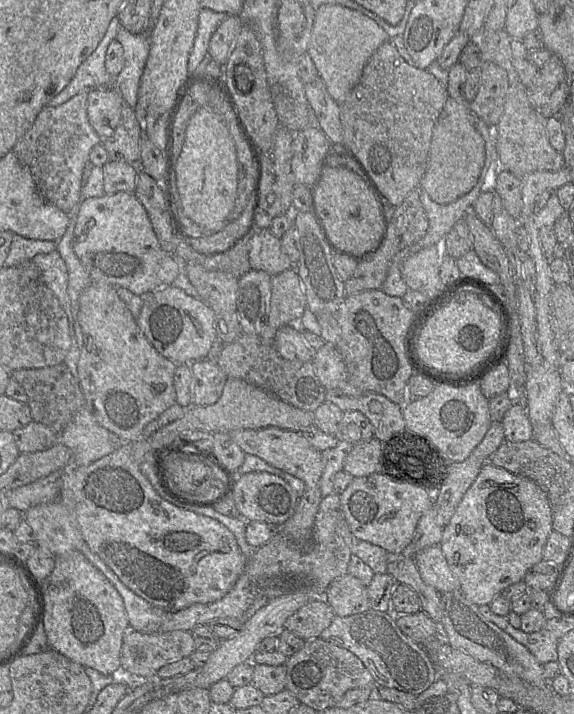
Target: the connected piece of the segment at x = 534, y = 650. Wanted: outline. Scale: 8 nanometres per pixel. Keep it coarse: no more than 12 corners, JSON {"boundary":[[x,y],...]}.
{"boundary":[[489,605],[480,613],[525,646],[540,664],[558,660],[558,641],[543,628],[526,633]]}

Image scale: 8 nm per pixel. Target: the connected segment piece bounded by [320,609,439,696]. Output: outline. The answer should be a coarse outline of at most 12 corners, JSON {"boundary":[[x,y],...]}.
{"boundary":[[391,611],[335,616],[320,638],[378,687],[418,696],[439,678]]}

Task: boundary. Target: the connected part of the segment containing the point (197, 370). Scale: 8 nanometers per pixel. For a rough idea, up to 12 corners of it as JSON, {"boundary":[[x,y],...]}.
{"boundary":[[190,363],[192,406],[214,404],[226,374],[217,363]]}

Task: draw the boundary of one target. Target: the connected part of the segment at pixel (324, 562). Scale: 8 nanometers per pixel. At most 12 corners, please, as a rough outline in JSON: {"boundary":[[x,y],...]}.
{"boundary":[[322,498],[313,543],[278,531],[221,599],[168,612],[159,632],[244,619],[258,599],[324,598],[348,574],[352,532]]}

